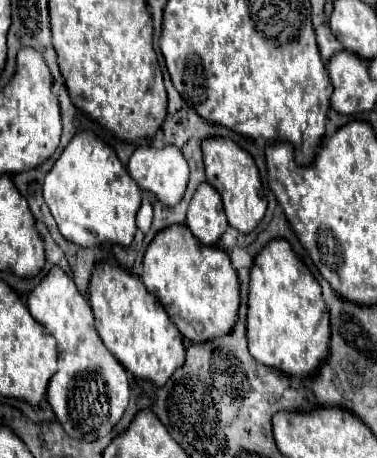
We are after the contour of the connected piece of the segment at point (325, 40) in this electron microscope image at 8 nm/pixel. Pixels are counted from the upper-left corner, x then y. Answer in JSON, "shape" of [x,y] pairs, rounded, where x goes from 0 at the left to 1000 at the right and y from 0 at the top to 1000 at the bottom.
{"shape":[[[849,55],[838,63],[838,85],[844,85],[844,103],[849,103],[849,120],[859,133],[870,133],[886,116],[907,111],[912,103],[897,94],[897,85],[886,85],[881,68],[865,55]]]}

